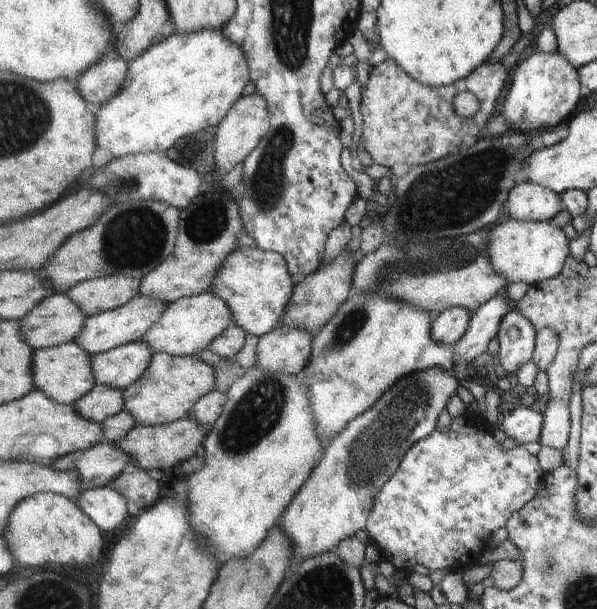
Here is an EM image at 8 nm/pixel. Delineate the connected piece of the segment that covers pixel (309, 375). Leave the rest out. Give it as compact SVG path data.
M350 290L350 299L342 305L340 311L330 320L328 325L322 327L314 337L312 355L306 367L298 373L297 380L300 385L308 389L308 397L314 409L314 419L320 437L327 442L332 441L338 433L346 431L350 422L368 411L374 404L402 377L416 371L424 371L430 367L441 367L453 370L454 353L452 347L436 343L430 337L430 321L433 315L424 309L416 309L410 303L402 303L398 299L380 295L376 291L362 293Z

